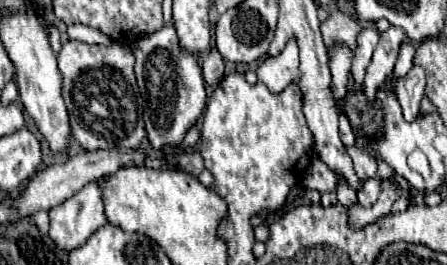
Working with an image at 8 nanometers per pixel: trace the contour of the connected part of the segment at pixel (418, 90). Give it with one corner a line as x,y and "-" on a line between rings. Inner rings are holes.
415,65
405,77
399,79
397,97
407,121
413,121
419,113
419,103
421,103
421,97
425,95
425,83
427,83
425,69
419,65

